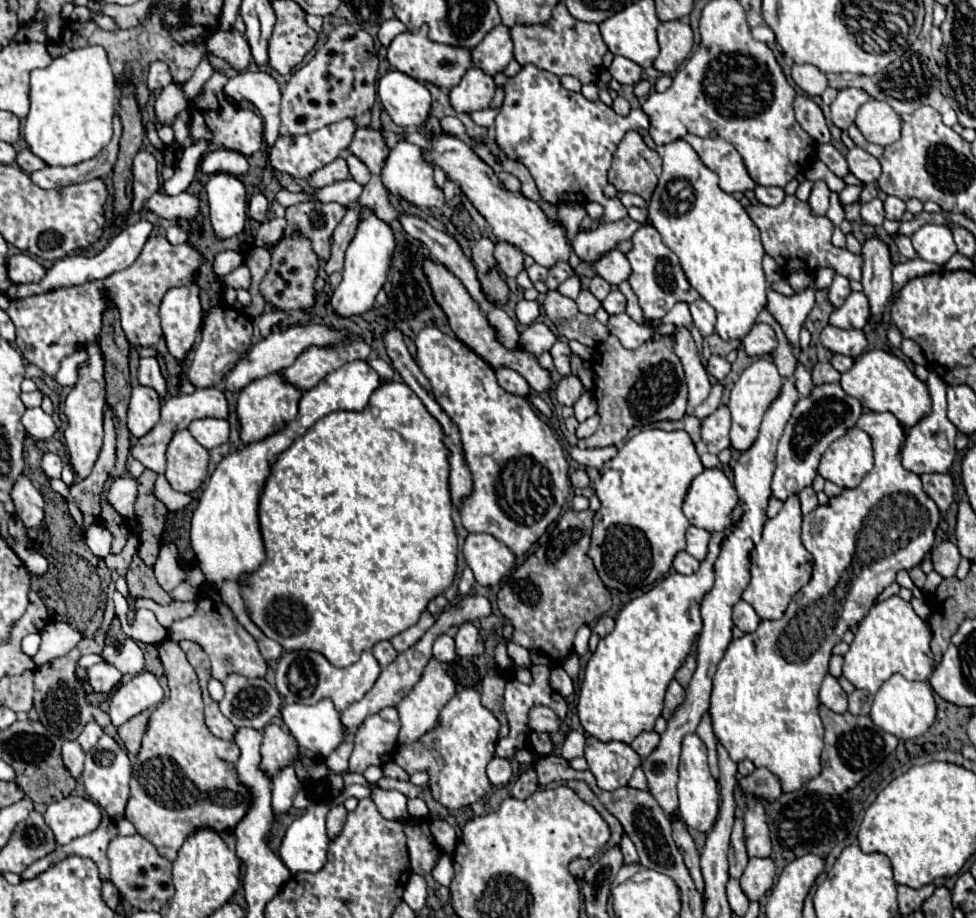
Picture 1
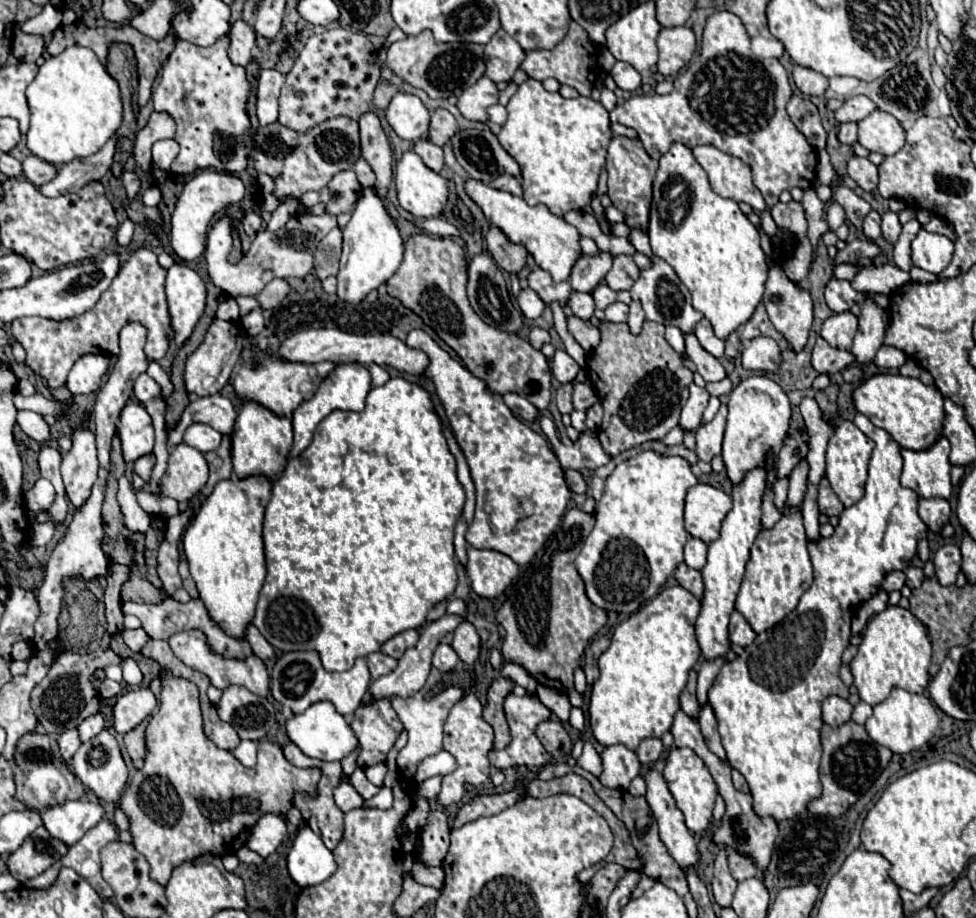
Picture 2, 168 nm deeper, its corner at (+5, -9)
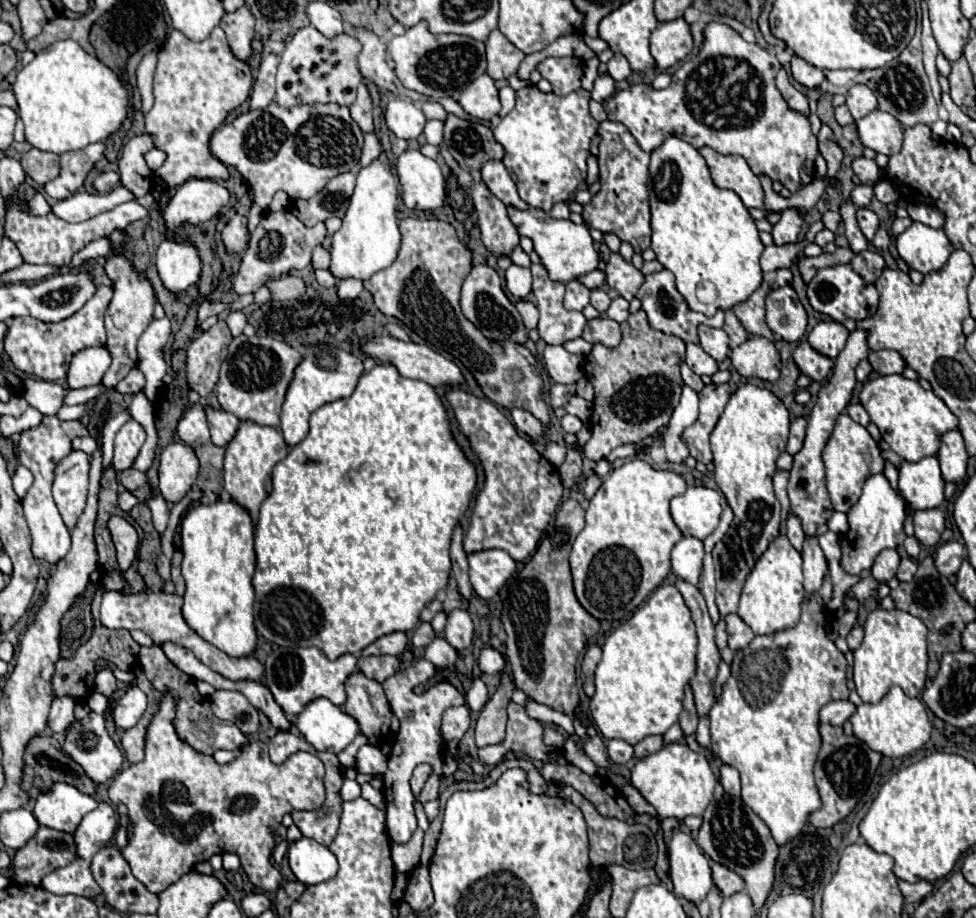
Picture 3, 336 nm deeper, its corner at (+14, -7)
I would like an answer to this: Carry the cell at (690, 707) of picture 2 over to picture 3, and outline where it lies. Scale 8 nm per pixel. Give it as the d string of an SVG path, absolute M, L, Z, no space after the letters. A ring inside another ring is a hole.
M687 685L685 687L685 697L683 697L683 713L679 715L679 725L683 729L685 735L689 733L695 733L697 729L697 711L695 711L695 703L693 703L693 693L691 693L691 687Z

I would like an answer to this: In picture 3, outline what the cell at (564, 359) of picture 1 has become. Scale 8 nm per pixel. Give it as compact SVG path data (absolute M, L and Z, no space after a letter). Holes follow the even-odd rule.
M547 345L545 367L547 367L549 375L553 377L553 381L557 381L557 383L575 383L585 375L581 369L581 359L567 353L563 347Z

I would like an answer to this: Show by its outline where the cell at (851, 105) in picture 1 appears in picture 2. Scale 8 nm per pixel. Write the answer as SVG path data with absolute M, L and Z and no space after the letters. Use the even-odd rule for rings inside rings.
M856 95L844 101L844 105L836 111L836 119L840 123L846 121L862 121L866 115L870 115L876 109L876 103L868 99L866 95Z

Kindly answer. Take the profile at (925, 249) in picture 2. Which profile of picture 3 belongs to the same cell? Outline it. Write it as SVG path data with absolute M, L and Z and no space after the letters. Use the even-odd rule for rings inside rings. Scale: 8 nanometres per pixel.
M911 223L911 227L897 237L897 251L911 269L925 275L945 265L945 237L943 229Z

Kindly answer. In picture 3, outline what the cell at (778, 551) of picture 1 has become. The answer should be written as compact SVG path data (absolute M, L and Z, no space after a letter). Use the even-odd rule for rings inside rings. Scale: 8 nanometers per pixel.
M785 535L775 537L765 553L755 561L755 567L745 579L737 615L753 629L755 635L769 635L799 621L799 605L803 601L803 573L801 573L801 553L789 543Z

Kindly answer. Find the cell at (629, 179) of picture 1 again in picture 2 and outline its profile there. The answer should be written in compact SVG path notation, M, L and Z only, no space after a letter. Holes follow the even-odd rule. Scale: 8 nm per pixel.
M614 135L608 145L606 169L608 169L608 197L612 199L612 205L624 215L624 223L630 229L646 231L652 203L652 181L658 171L658 161L644 151L638 139Z

